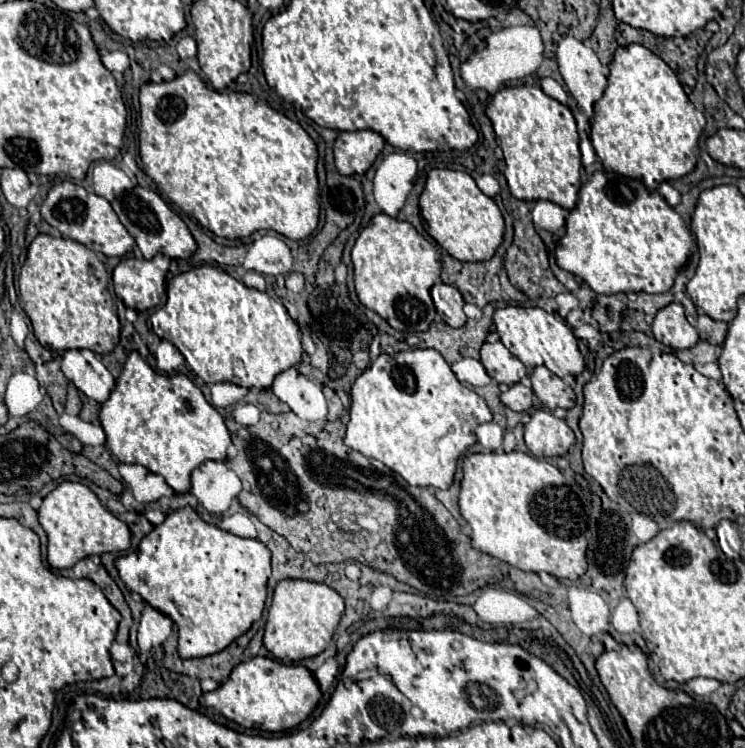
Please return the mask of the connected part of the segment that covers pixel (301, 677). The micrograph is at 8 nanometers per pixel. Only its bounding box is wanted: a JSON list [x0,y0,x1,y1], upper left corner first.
[200,656,320,732]

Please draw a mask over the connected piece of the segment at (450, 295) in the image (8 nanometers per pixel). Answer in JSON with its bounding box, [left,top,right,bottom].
[432,284,466,328]

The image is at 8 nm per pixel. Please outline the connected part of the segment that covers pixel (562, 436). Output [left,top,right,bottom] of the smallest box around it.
[524,410,576,458]

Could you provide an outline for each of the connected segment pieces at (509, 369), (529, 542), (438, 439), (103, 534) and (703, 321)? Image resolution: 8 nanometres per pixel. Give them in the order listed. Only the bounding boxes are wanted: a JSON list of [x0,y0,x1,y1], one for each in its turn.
[[480,342,526,384],[458,452,590,580],[344,350,492,488],[38,482,130,568],[696,314,728,346]]

